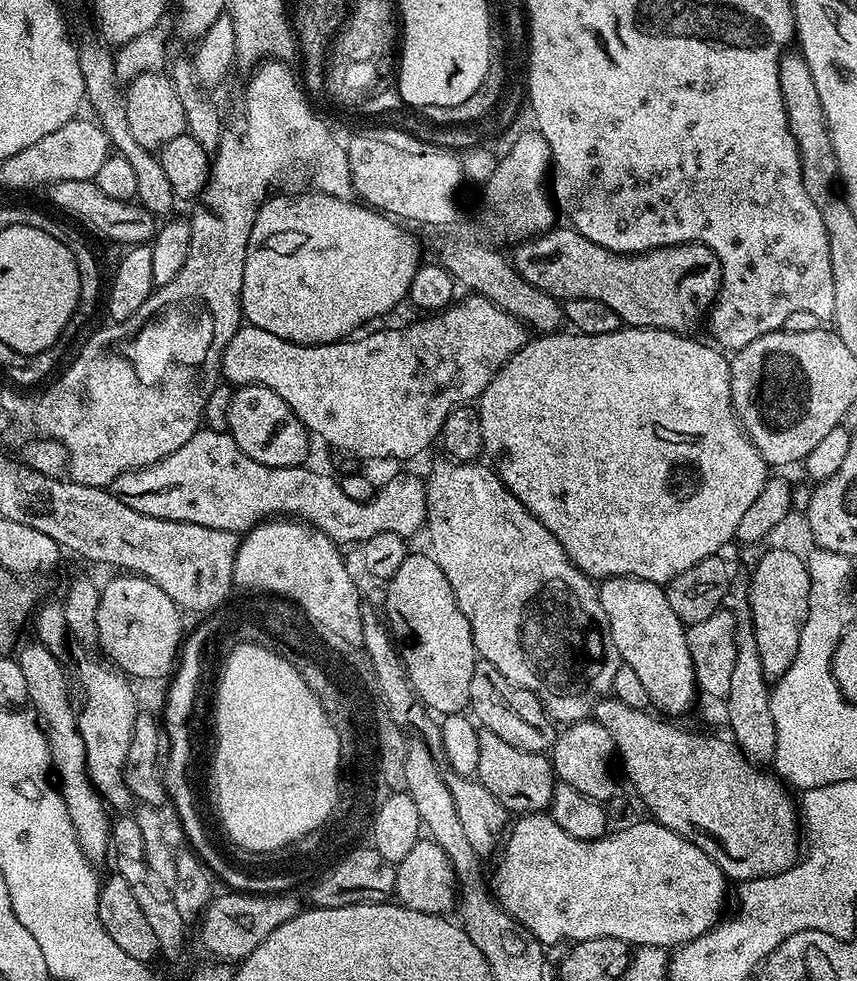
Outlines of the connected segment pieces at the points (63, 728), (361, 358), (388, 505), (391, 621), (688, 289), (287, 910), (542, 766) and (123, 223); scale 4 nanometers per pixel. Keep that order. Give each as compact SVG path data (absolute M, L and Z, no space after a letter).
M31 643L18 653L22 674L26 674L28 699L33 705L36 703L34 712L43 727L44 735L48 738L52 768L58 781L60 797L66 802L66 810L70 814L70 822L74 826L84 856L87 860L99 862L110 852L110 817L108 818L110 812L88 777L86 748L82 742L82 734L76 725L77 709L74 707L74 696L73 693L72 696L68 693L70 678L69 675L67 678L63 666L56 661L59 660L57 655L45 644Z
M485 296L465 297L439 314L420 318L424 320L417 324L384 328L369 336L337 340L335 344L292 344L278 338L278 334L270 334L270 330L245 323L223 348L221 377L235 387L257 384L274 390L315 439L317 436L325 440L340 452L349 452L360 460L408 460L422 455L432 443L435 445L449 414L480 397L508 357L530 339L529 329L522 321Z
M201 430L193 434L186 446L174 450L174 454L145 468L123 472L110 491L126 502L130 510L138 510L143 516L190 522L237 534L273 518L295 518L326 534L338 546L359 546L374 538L374 534L412 538L419 528L421 531L425 527L428 511L425 481L421 477L419 480L416 476L392 476L375 489L369 500L354 502L354 498L342 494L335 475L327 476L308 467L262 466L262 462L254 462L254 458L242 454L238 442L227 432Z
M409 554L406 562L398 566L398 574L387 581L386 588L386 623L398 641L404 668L417 699L429 713L440 712L441 717L463 713L469 707L470 678L478 657L470 622L466 622L466 614L458 610L454 590L450 590L442 566L438 566L430 554Z
M571 226L560 227L553 227L547 234L541 234L529 239L527 242L517 243L520 245L517 246L516 253L511 253L510 259L515 265L518 274L526 282L530 282L530 286L550 294L561 302L573 300L574 298L594 298L595 300L606 302L606 306L610 306L610 310L614 310L614 314L618 314L620 321L629 328L657 328L658 330L670 330L681 334L692 334L695 333L695 328L703 320L705 323L712 305L716 303L716 297L720 294L720 260L714 254L714 250L710 250L705 244L675 244L669 248L655 248L649 252L637 252L635 256L624 256L620 252L611 252L594 242L590 242L590 238L582 238L582 234L578 234L576 229Z
M225 892L226 894L213 897L211 903L205 908L200 918L200 942L203 948L215 959L222 962L239 962L249 956L251 952L262 943L267 936L274 934L274 930L278 930L278 926L282 926L282 922L290 922L290 918L294 918L302 911L302 904L293 894L251 894Z
M480 732L478 738L478 766L476 776L481 784L502 802L512 814L540 814L552 803L552 795L558 783L558 777L552 770L551 759L543 752L518 750L510 742L502 742L498 734Z
M91 180L54 182L47 185L46 192L49 202L54 207L61 208L66 215L73 216L77 220L75 223L85 233L93 232L104 240L113 240L116 244L124 244L123 246L135 246L151 241L154 235L154 217L151 212L147 212L143 204L106 198L106 194L102 194L102 190L98 190L96 183Z

